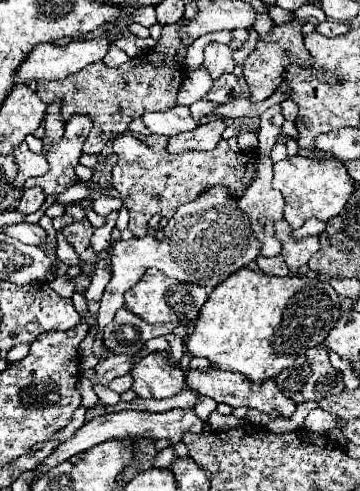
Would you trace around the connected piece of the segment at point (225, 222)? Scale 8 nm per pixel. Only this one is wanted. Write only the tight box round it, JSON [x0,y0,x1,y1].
[94,187,260,357]

